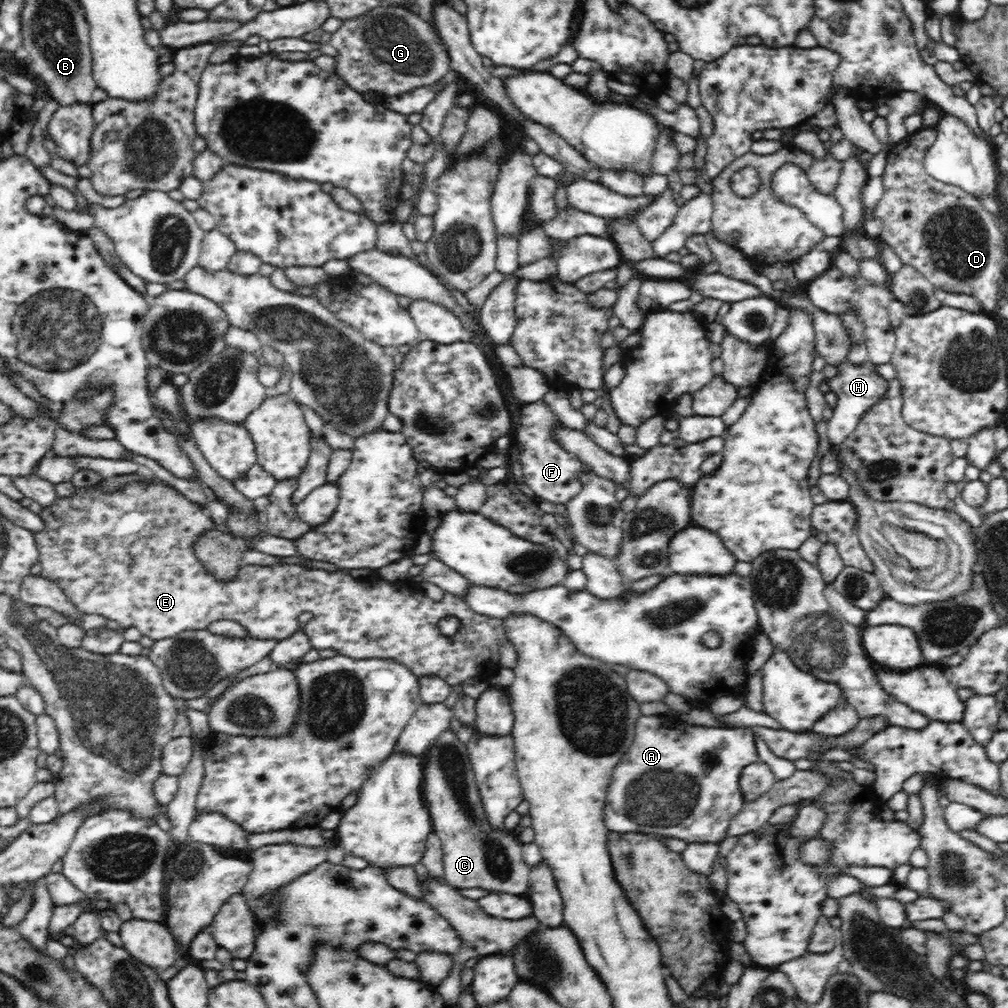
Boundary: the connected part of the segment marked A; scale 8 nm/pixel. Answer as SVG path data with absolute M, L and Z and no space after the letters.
M641 716L636 722L634 742L615 766L606 792L606 828L620 834L641 832L662 839L680 838L686 843L722 842L734 814L730 808L743 806L738 783L742 770L758 760L754 735L751 727L704 728L678 724L674 718Z

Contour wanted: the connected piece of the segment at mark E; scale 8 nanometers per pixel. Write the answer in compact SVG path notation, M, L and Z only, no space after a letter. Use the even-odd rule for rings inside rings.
M132 481L121 489L110 492L110 494L105 494L100 489L95 489L94 487L78 488L76 492L68 496L68 498L58 498L58 500L54 502L54 506L43 508L39 516L44 520L44 530L39 533L34 533L34 539L36 539L37 549L40 551L38 563L42 566L42 574L40 574L40 577L55 582L64 591L64 594L67 595L69 601L75 604L82 614L100 614L100 616L104 616L107 619L116 620L120 627L135 627L144 637L148 637L155 642L186 633L190 630L205 630L212 622L218 622L218 620L233 620L234 622L238 622L243 628L246 628L249 637L253 637L254 639L274 639L280 641L289 638L292 634L302 632L306 634L306 637L310 640L312 648L318 650L333 648L337 650L340 655L350 658L393 658L396 662L407 666L418 677L434 675L435 677L443 678L451 686L458 686L464 683L466 678L473 678L479 670L496 670L499 667L498 662L500 662L500 644L502 641L508 641L503 619L475 613L463 601L462 597L452 595L446 591L441 601L433 601L425 595L419 587L415 589L403 588L400 582L388 583L388 581L382 579L375 579L373 582L361 581L353 578L352 575L345 572L345 570L326 572L326 570L306 569L294 564L278 564L275 566L242 565L241 569L238 570L237 577L234 578L233 581L220 582L201 565L193 549L193 544L199 540L199 537L207 531L218 529L217 525L209 518L202 505L188 501L184 495L178 493L174 488L166 485L164 482ZM302 612L310 612L310 614L312 614L312 618L306 622L306 626L300 626L300 622L298 622L298 616L300 616ZM446 616L456 616L461 625L459 632L450 638L443 636L438 627L438 622Z

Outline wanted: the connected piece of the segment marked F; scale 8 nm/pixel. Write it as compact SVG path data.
M543 400L522 403L521 415L517 427L514 429L515 442L520 446L523 482L525 482L535 497L556 504L566 505L574 495L582 490L578 475L588 469L580 458L565 451L553 436L553 430L564 425L552 413L550 407Z

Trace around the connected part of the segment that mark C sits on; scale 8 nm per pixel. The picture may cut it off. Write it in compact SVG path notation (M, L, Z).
M446 729L424 755L423 798L433 832L442 843L444 878L452 887L484 888L526 896L530 868L522 859L522 843L513 832L497 830L486 821L467 745Z

